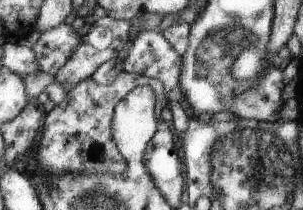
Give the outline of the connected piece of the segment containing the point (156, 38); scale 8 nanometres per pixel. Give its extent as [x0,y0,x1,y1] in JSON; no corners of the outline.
[122,31,186,104]

